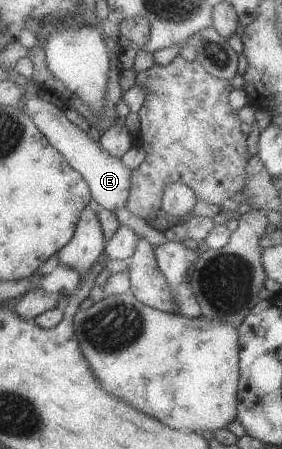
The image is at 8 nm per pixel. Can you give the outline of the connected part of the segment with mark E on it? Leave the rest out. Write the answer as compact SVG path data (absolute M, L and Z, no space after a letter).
M23 93L23 107L32 118L34 125L38 127L48 143L68 161L68 165L82 175L86 182L91 198L104 209L114 211L124 207L128 193L130 193L130 170L125 167L119 157L108 155L104 149L100 149L97 141L88 137L88 132L71 123L63 113L63 109L38 97L37 94Z

